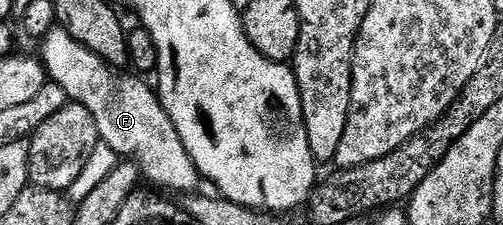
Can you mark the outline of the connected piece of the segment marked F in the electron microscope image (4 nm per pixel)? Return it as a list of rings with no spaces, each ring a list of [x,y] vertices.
[[[62,28],[51,30],[42,45],[42,61],[49,79],[63,88],[69,100],[82,104],[90,116],[94,116],[101,142],[117,156],[135,162],[147,181],[149,178],[168,190],[188,190],[184,192],[195,191],[199,187],[196,185],[201,185],[194,160],[190,152],[186,152],[170,116],[164,111],[159,93],[153,87],[151,90],[143,77],[132,72],[124,74],[128,72],[108,66],[106,60],[74,40],[74,36]]]

